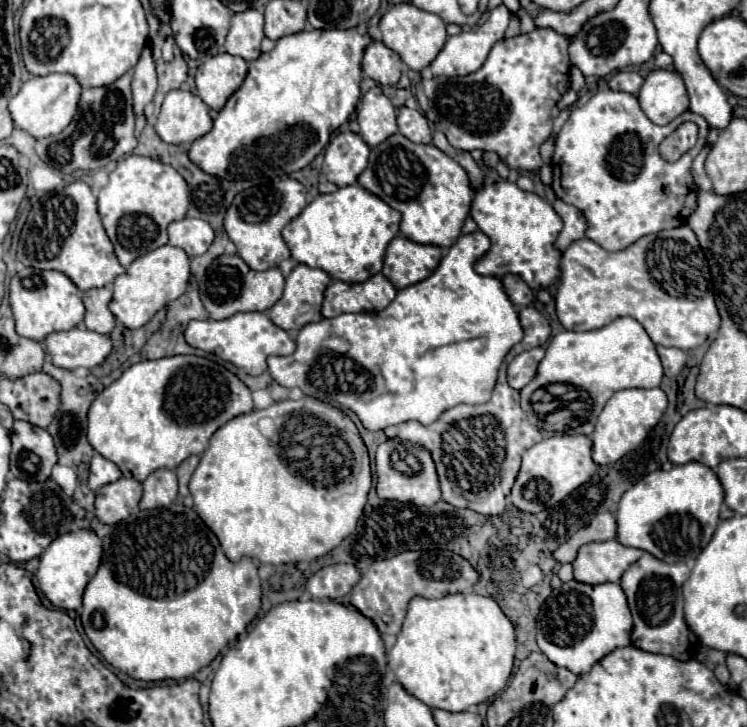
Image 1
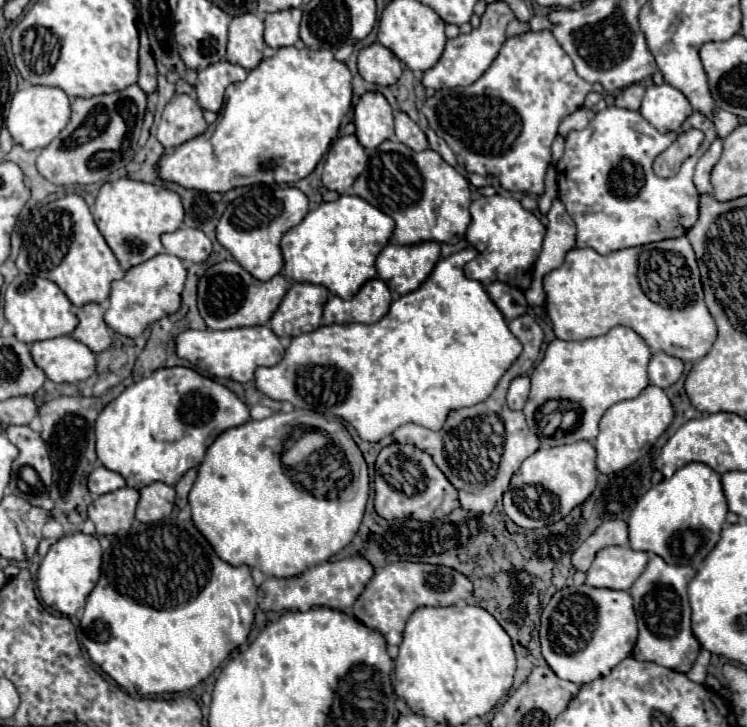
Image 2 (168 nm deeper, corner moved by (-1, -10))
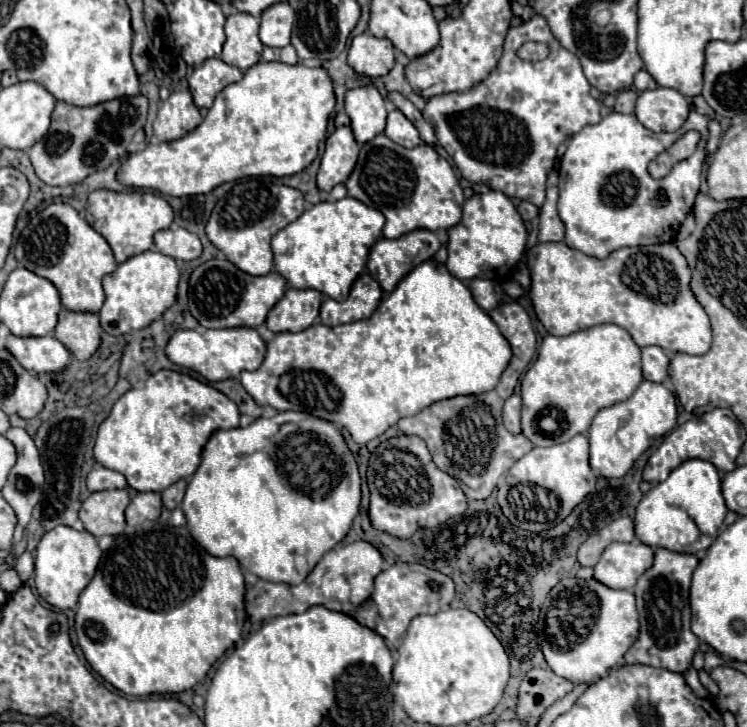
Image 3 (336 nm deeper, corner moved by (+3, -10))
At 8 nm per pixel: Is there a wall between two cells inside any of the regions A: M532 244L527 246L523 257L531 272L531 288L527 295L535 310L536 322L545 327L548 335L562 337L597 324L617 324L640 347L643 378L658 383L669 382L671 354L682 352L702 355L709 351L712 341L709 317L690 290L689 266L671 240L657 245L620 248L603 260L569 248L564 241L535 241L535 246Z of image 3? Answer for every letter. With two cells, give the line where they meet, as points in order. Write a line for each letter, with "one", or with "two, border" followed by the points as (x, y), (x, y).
A: two, border (640, 347), (644, 345), (659, 345), (669, 355)

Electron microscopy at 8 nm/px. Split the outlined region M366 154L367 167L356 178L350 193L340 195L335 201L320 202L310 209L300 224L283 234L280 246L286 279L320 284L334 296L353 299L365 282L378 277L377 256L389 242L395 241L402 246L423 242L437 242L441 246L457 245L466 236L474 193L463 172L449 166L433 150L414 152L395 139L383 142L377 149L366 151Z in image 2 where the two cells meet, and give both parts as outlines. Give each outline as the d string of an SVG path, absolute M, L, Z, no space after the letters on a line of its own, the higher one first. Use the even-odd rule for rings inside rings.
M395 139L383 142L377 149L366 151L366 154L368 157L367 167L365 167L364 173L356 178L351 192L393 218L395 231L393 231L392 241L402 244L402 246L423 242L437 242L442 246L457 245L460 240L464 239L471 222L470 205L474 193L463 172L460 173L455 167L449 166L441 158L441 155L433 150L414 152Z
M345 193L335 201L322 201L310 209L300 224L283 234L283 275L291 282L320 284L334 296L353 299L365 282L378 277L377 256L392 241L393 231L393 218L355 193Z

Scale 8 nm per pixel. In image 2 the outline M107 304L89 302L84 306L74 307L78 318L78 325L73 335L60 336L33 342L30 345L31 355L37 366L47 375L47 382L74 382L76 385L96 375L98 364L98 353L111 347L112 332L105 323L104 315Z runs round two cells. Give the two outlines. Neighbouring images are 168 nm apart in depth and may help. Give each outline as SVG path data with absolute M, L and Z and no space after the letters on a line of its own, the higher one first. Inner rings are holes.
M89 302L84 306L74 307L78 325L73 331L73 338L83 342L95 353L101 353L111 347L112 332L105 323L104 315L107 304Z
M73 335L33 342L31 355L47 375L47 382L74 382L76 385L96 375L98 353Z

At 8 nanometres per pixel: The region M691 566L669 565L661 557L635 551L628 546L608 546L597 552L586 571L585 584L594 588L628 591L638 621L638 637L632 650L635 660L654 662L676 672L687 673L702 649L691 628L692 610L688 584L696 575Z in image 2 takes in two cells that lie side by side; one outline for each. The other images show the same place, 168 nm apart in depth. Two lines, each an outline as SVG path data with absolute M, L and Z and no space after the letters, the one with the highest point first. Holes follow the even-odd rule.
M608 546L597 552L586 571L585 584L594 588L629 591L643 573L650 553L635 551L628 546Z
M650 553L645 570L628 591L638 621L638 637L632 650L635 660L654 662L681 673L691 670L702 649L692 632L688 600L688 584L696 571L691 566L666 564L663 558Z

